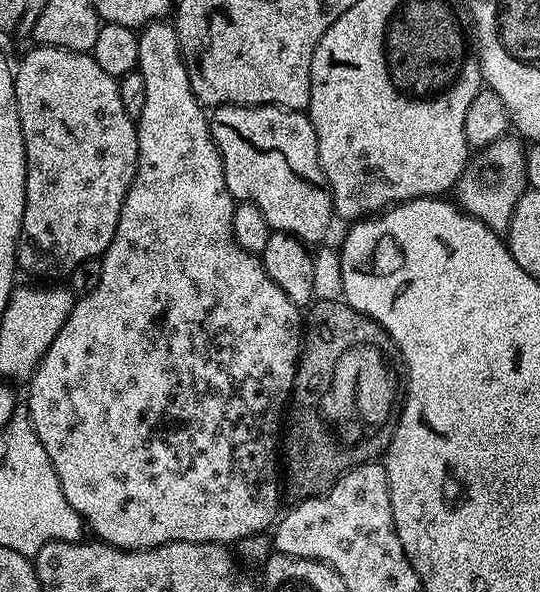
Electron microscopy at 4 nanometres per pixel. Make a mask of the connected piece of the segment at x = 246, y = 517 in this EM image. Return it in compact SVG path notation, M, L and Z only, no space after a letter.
M167 20L151 22L138 31L138 36L137 69L145 80L145 108L141 108L137 119L139 162L135 166L135 179L125 196L117 232L113 232L113 240L101 256L97 288L74 303L64 326L31 375L25 409L37 432L37 440L41 440L41 448L45 448L49 460L53 460L53 472L57 472L57 480L61 480L65 500L69 500L71 507L82 516L86 529L90 533L92 530L98 541L118 546L121 550L148 550L150 546L164 546L170 542L239 544L254 534L264 533L268 529L266 526L270 527L280 513L281 419L291 389L295 387L301 349L301 310L289 296L285 296L285 292L281 292L281 288L277 288L277 284L273 284L273 280L269 280L260 255L241 248L233 236L233 212L237 200L225 184L221 156L211 135L209 114L200 106L189 84L189 72L183 63L183 53L179 51L174 25Z

